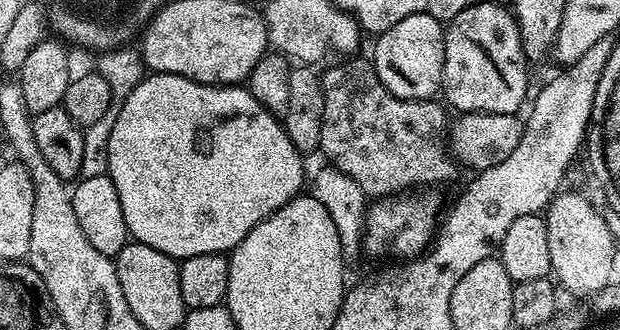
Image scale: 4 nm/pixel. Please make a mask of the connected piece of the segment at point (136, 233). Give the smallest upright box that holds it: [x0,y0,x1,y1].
[108,72,306,260]

